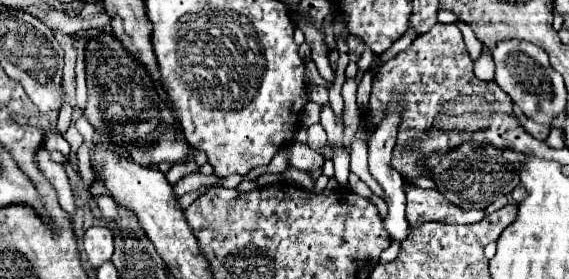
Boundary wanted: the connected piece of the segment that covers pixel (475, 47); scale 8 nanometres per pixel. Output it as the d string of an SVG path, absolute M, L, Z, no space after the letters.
M457 21L456 25L462 32L466 49L468 50L471 59L475 62L480 56L480 52L483 46L482 43L479 42L479 40L476 38L474 32L470 26L468 26L468 24L462 21Z

